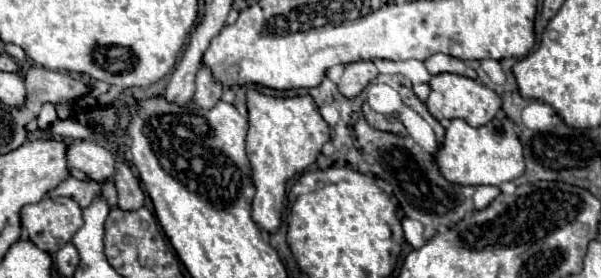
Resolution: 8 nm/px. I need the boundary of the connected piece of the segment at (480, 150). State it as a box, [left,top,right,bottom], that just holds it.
[437,120,525,186]

